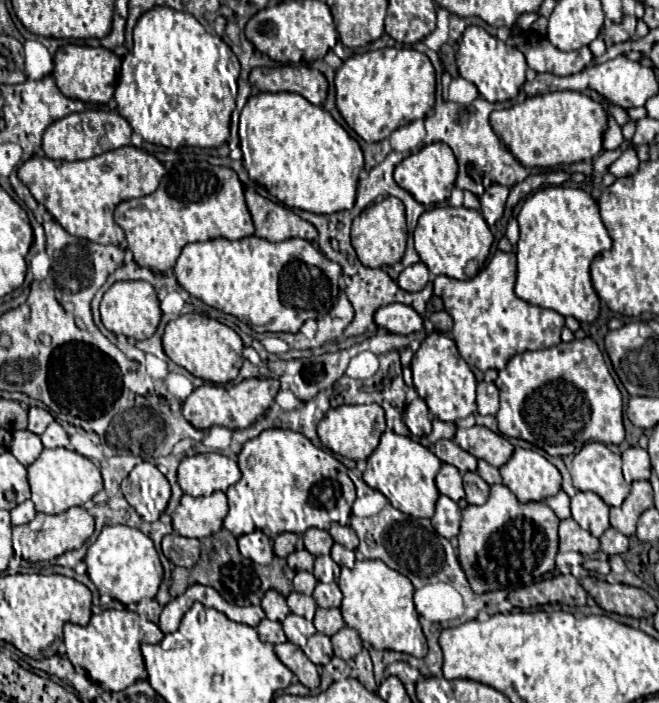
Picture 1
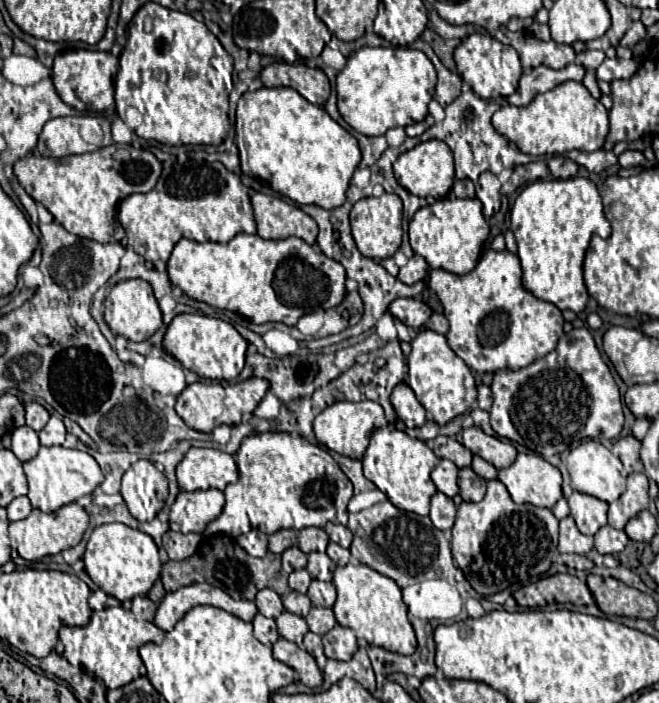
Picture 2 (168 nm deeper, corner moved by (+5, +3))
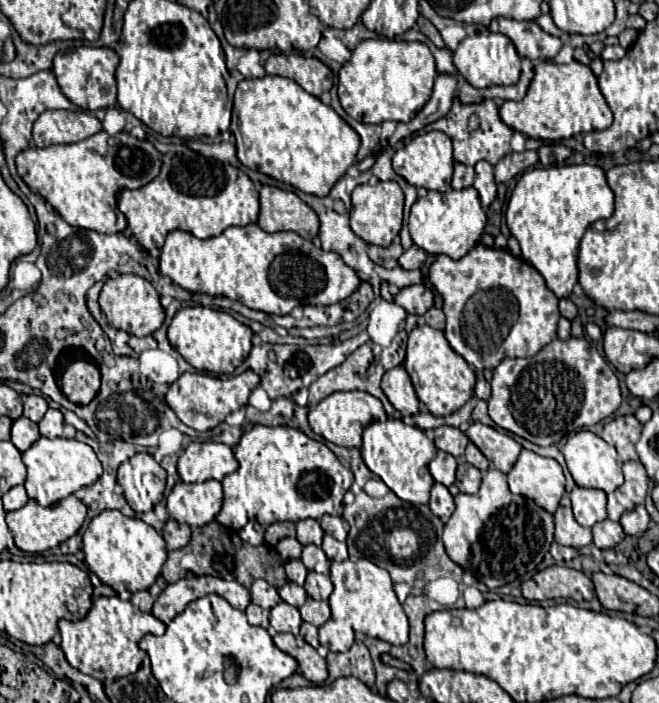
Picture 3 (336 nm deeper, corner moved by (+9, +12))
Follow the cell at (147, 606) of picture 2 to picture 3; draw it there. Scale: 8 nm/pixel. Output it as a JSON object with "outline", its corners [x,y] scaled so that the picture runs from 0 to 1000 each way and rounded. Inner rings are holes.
{"outline":[[[211,839],[202,845],[199,856],[214,868],[214,871],[229,871],[229,862],[232,862],[232,851],[223,839]]]}

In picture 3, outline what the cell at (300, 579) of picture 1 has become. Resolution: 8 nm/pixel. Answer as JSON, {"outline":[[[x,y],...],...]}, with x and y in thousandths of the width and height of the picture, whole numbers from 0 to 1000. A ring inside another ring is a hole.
{"outline":[[[439,797],[432,802],[432,814],[436,814],[436,822],[454,834],[460,834],[463,828],[463,819],[466,819],[466,808],[457,797]]]}

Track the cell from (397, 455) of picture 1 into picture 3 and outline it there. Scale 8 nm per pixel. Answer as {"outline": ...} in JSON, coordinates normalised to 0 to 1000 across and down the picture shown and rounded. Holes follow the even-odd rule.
{"outline":[[[584,597],[584,600],[566,600],[566,606],[557,606],[551,615],[551,634],[548,649],[557,660],[557,666],[572,674],[590,697],[596,697],[608,711],[624,717],[648,717],[651,714],[651,697],[660,688],[657,677],[651,674],[648,660],[660,651],[663,637],[648,617],[630,606],[618,606],[608,597]]]}

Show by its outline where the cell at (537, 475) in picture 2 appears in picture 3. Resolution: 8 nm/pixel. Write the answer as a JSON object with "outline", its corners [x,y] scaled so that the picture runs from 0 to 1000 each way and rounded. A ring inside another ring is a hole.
{"outline":[[[794,640],[769,677],[778,703],[791,703],[833,731],[842,731],[848,711],[857,703],[857,677],[845,654]]]}

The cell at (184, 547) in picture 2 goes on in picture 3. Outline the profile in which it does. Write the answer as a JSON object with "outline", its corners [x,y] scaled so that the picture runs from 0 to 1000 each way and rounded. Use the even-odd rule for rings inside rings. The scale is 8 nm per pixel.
{"outline":[[[253,740],[250,751],[247,751],[247,765],[253,771],[253,782],[272,782],[287,774],[290,751],[269,740]]]}

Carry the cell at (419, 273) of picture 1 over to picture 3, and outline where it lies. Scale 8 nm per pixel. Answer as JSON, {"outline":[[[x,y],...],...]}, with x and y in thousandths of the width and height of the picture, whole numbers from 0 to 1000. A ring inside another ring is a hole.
{"outline":[[[627,347],[621,356],[615,356],[615,358],[608,361],[605,376],[608,376],[615,384],[630,384],[630,381],[636,381],[636,378],[645,373],[645,367],[648,367],[648,358],[645,358],[642,353],[636,353],[636,350]]]}

